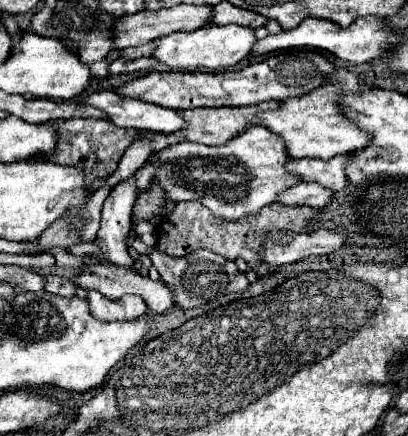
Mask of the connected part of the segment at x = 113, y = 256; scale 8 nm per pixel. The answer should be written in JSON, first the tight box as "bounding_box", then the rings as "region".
{"bounding_box":[95,177,137,267],"region":[[[135,177],[119,183],[103,203],[101,227],[95,245],[113,263],[131,267],[133,259],[127,253],[127,237],[133,223],[133,205],[137,199]]]}

